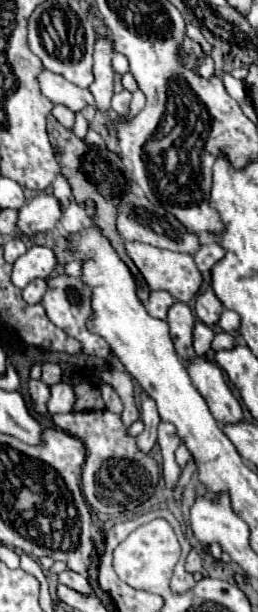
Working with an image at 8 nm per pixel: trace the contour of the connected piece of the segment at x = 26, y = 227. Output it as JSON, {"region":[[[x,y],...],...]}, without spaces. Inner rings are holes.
{"region":[[[41,193],[19,209],[17,227],[23,235],[35,235],[55,229],[61,217],[61,203],[51,193]]]}

